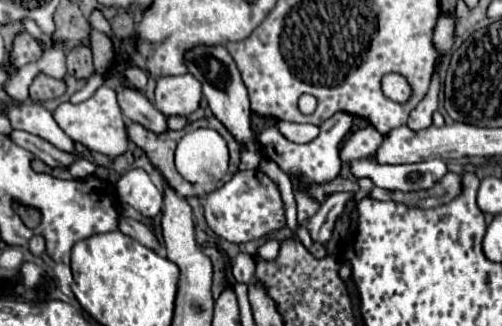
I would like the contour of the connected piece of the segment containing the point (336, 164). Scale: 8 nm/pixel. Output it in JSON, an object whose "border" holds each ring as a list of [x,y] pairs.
{"border":[[[337,112],[333,114],[329,120],[325,120],[321,124],[321,134],[311,140],[309,144],[295,144],[291,140],[287,140],[277,126],[271,126],[271,128],[265,128],[261,134],[259,134],[259,142],[261,142],[261,154],[265,160],[273,160],[285,174],[289,174],[291,178],[297,180],[299,188],[301,190],[307,190],[309,186],[313,184],[327,184],[331,180],[335,180],[339,174],[341,174],[341,158],[339,158],[339,144],[343,142],[345,134],[349,132],[351,128],[351,120],[353,116],[351,114],[345,114],[345,112]]]}

